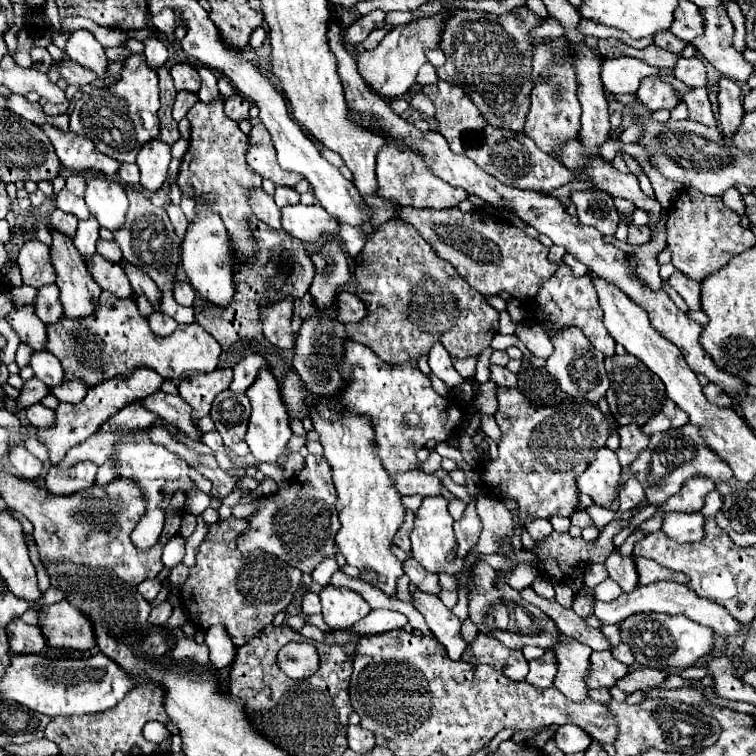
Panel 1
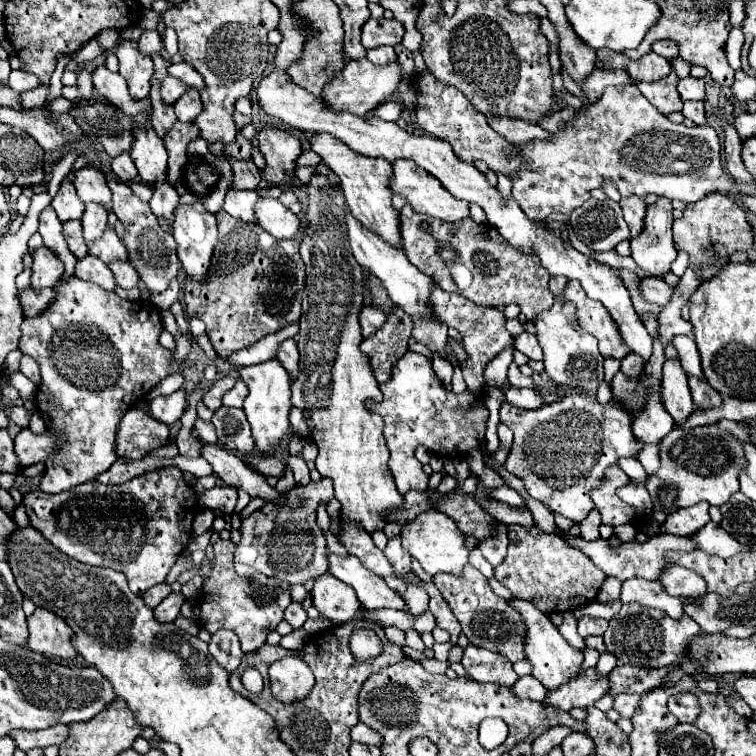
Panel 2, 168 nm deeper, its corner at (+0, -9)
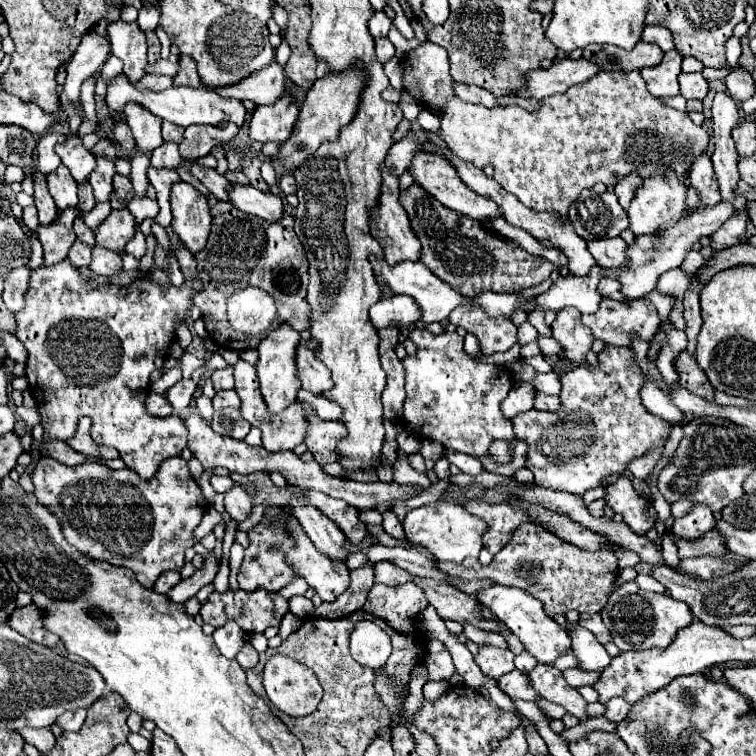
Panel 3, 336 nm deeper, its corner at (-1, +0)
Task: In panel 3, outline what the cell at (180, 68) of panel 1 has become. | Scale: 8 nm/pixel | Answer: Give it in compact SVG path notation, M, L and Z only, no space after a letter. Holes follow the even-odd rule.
M147 74L143 76L137 84L137 88L149 88L149 90L165 90L173 86L173 78L171 76L155 76L155 74Z

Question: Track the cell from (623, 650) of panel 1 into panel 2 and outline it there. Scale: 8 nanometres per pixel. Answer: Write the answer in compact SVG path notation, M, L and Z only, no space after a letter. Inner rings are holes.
M602 653L602 655L600 655L600 661L598 661L598 665L596 665L596 673L608 675L614 667L616 667L616 657L610 655L610 653Z

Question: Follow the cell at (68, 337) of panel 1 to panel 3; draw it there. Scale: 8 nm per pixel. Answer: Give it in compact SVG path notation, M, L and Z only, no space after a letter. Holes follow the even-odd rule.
M179 246L177 260L185 282L181 288L157 286L149 278L141 278L129 286L97 286L93 288L87 278L69 260L53 264L49 268L35 268L31 272L29 292L25 296L25 308L17 312L17 338L25 344L29 358L25 376L29 380L29 390L37 402L41 414L41 424L45 428L45 440L69 440L75 436L77 422L81 416L93 420L91 438L99 446L113 446L119 450L127 467L135 470L142 478L149 480L157 470L157 464L165 458L179 456L187 446L187 430L179 416L171 414L161 420L145 412L145 396L149 394L149 376L153 370L161 368L167 358L169 342L175 340L175 318L185 320L191 308L191 298L201 290L201 282L195 276L193 254Z

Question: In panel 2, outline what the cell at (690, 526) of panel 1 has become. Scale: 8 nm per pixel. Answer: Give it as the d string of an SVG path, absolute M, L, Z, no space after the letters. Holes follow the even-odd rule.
M708 523L704 525L696 535L690 537L700 551L704 553L710 553L710 555L718 555L718 557L732 557L736 553L742 553L742 551L750 551L748 545L742 545L738 543L732 535L728 535L720 525L716 523Z

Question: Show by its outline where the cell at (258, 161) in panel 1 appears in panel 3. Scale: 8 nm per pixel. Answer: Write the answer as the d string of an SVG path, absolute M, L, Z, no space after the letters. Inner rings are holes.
M283 96L283 100L277 100L277 104L271 106L257 106L251 118L249 138L283 144L291 136L297 116L299 106L293 96Z

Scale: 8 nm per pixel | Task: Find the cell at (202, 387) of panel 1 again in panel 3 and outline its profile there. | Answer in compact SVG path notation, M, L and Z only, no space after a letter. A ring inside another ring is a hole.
M227 366L223 370L215 370L213 376L213 388L219 392L219 390L229 390L233 388L233 366Z

